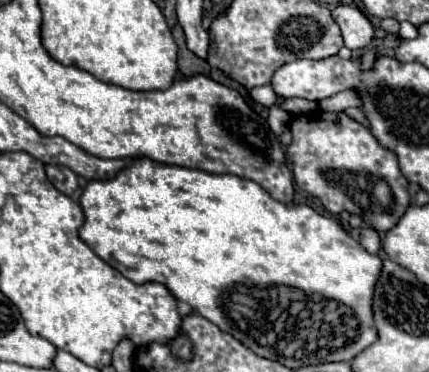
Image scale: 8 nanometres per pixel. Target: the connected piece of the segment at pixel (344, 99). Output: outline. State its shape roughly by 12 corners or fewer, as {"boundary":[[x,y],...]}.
{"boundary":[[340,92],[320,102],[324,112],[342,112],[360,106],[358,94]]}

